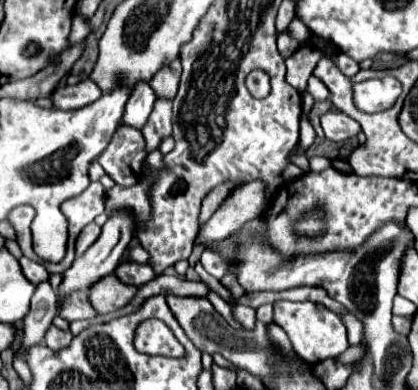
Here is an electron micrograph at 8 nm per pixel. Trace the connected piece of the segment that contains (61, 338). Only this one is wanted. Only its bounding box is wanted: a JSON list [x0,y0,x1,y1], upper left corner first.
[45,325,73,351]

